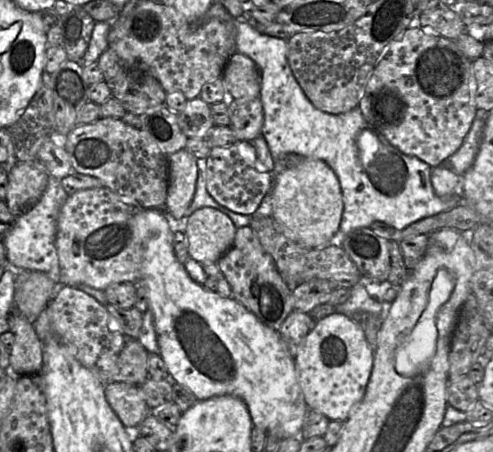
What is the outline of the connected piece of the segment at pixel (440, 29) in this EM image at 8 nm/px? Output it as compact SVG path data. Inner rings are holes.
M435 7L420 13L421 26L429 27L439 35L456 39L466 32L466 26L459 13L449 7Z

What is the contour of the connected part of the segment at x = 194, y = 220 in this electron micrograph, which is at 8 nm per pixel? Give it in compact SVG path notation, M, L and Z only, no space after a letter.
M209 207L196 210L184 229L189 257L200 264L216 264L233 245L236 230L222 212Z

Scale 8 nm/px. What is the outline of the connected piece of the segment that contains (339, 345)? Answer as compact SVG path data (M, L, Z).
M335 311L316 320L313 329L306 336L302 347L294 358L299 387L310 410L317 411L330 421L345 422L353 407L363 398L369 383L374 364L371 351L362 328L350 316Z

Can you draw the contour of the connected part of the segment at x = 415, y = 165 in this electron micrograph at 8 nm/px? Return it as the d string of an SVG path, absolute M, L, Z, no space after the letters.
M220 3L213 4L205 18L234 21L236 26L236 52L251 58L259 69L261 77L260 99L263 107L263 126L261 134L269 147L275 167L271 172L275 177L276 163L281 156L295 153L305 158L324 161L336 174L342 192L343 214L340 229L332 244L341 247L346 234L358 227L369 227L374 221L386 223L398 231L420 219L430 217L454 208L459 197L439 198L431 184L432 167L414 156L409 156L392 146L376 129L369 125L358 108L346 113L329 114L317 109L307 98L295 79L288 63L288 42L285 39L261 33L251 20L234 19Z

